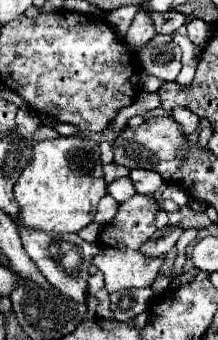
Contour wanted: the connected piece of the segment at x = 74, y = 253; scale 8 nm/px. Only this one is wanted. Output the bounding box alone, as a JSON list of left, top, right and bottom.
[19,224,99,304]

